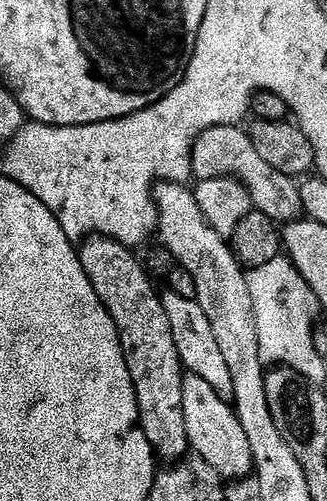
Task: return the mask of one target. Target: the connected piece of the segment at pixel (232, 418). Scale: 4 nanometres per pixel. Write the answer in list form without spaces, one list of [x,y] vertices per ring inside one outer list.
[[[186,374],[183,381],[183,421],[185,422],[185,437],[188,446],[193,446],[193,451],[213,471],[218,471],[225,481],[241,481],[254,474],[253,454],[251,441],[247,441],[247,433],[243,433],[243,425],[239,425],[239,417],[233,410],[232,402],[226,401],[203,381],[203,377]]]

